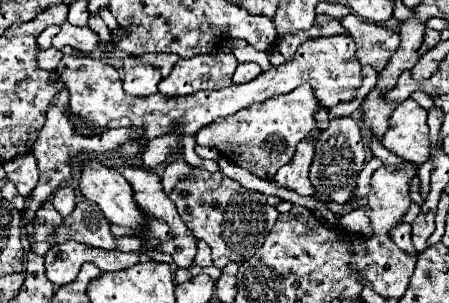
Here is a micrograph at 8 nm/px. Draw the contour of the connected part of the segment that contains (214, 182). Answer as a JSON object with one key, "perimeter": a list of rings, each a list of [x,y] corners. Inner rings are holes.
{"perimeter":[[[195,167],[193,173],[185,175],[173,187],[169,197],[191,233],[211,247],[213,265],[219,269],[223,269],[231,261],[243,263],[251,259],[253,253],[263,245],[265,237],[279,217],[277,209],[267,205],[265,195],[241,187],[237,181],[225,177],[221,171],[209,173],[201,167]]]}

